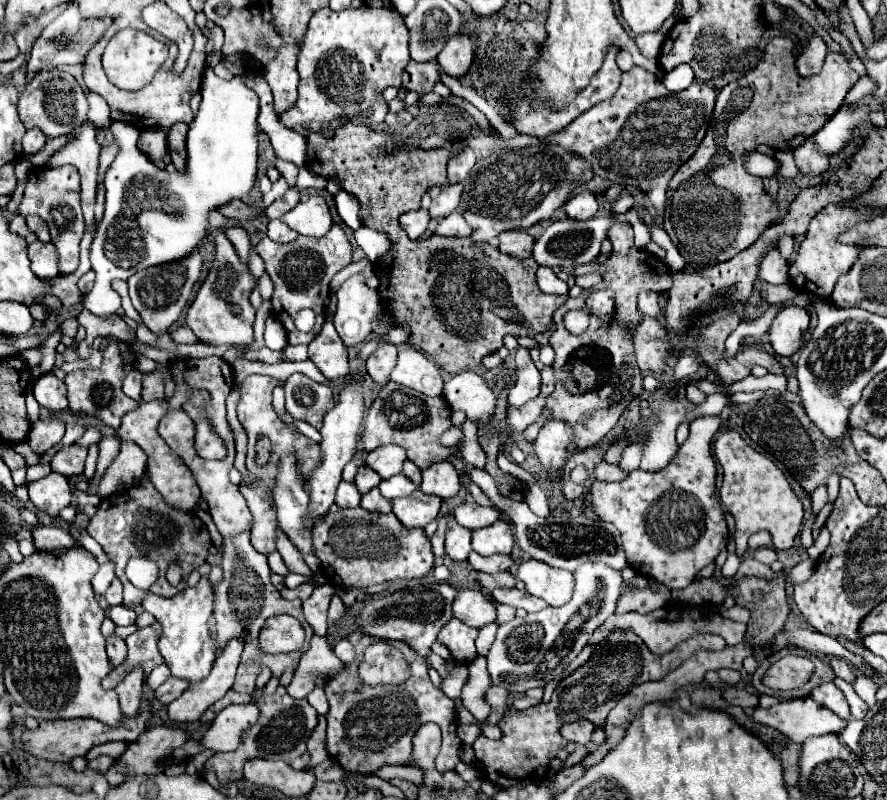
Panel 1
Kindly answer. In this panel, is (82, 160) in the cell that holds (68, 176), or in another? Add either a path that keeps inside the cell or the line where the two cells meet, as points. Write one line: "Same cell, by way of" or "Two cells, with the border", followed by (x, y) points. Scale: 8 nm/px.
Two cells, with the border (47, 166), (58, 168), (70, 164), (78, 169), (81, 177), (81, 208), (88, 227)

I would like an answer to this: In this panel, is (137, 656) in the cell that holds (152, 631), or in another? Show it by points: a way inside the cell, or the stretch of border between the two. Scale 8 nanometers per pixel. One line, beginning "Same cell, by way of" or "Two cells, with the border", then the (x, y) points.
Same cell, by way of (142, 657)

